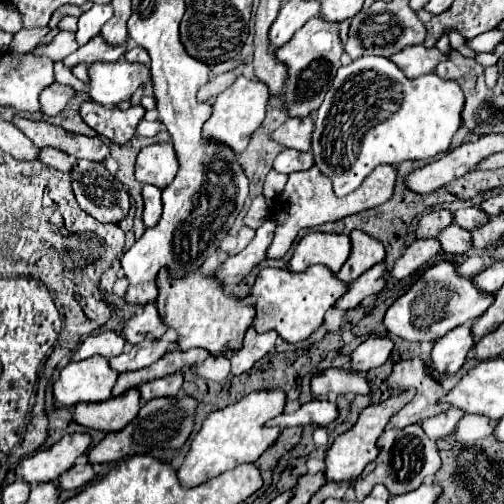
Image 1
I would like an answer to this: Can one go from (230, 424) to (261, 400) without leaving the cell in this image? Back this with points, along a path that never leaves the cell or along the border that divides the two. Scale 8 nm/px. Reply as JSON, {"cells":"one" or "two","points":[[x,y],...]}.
{"cells":"one","points":[[246,415]]}

